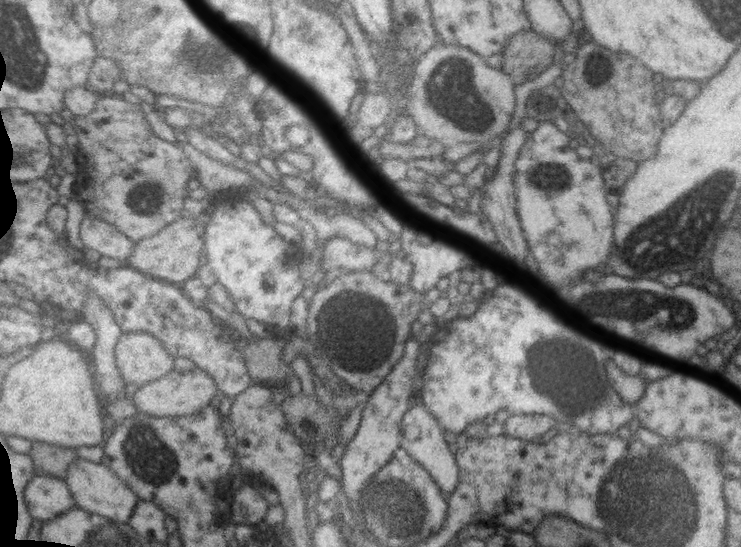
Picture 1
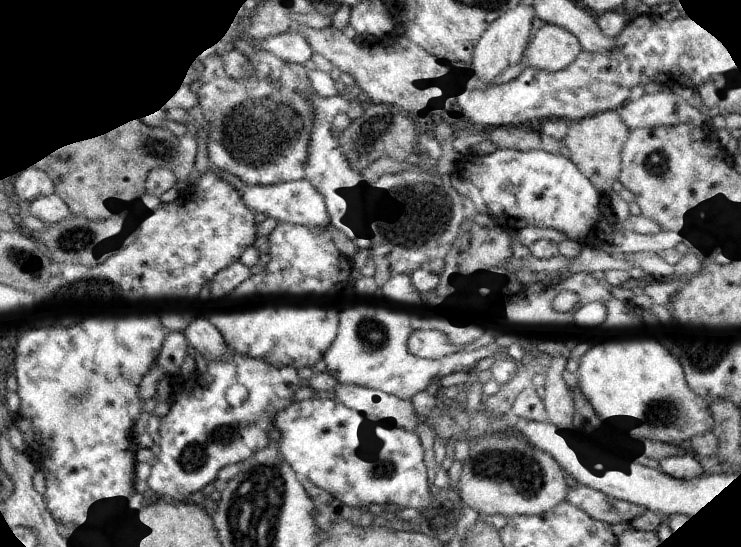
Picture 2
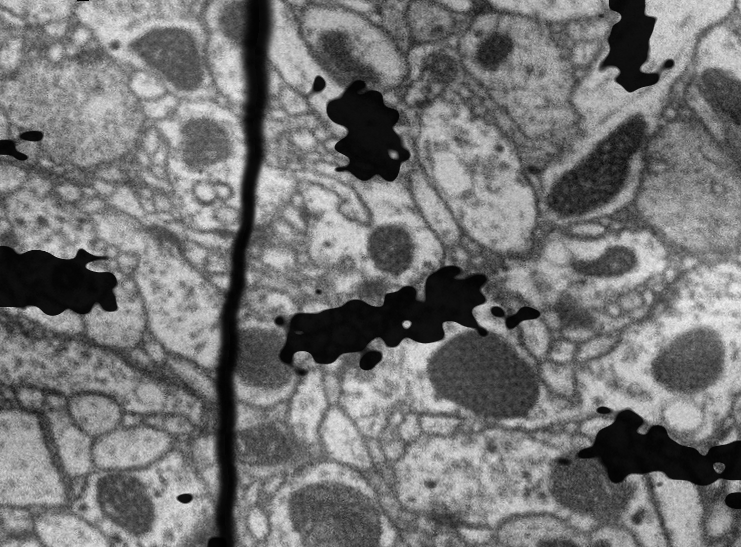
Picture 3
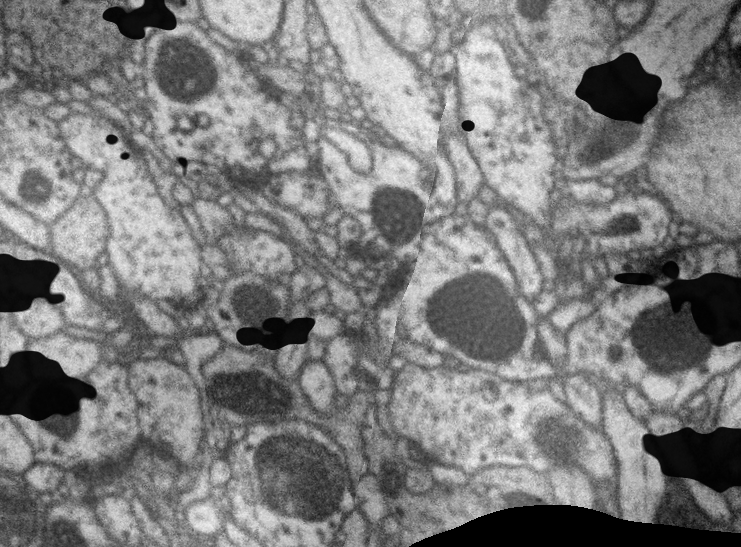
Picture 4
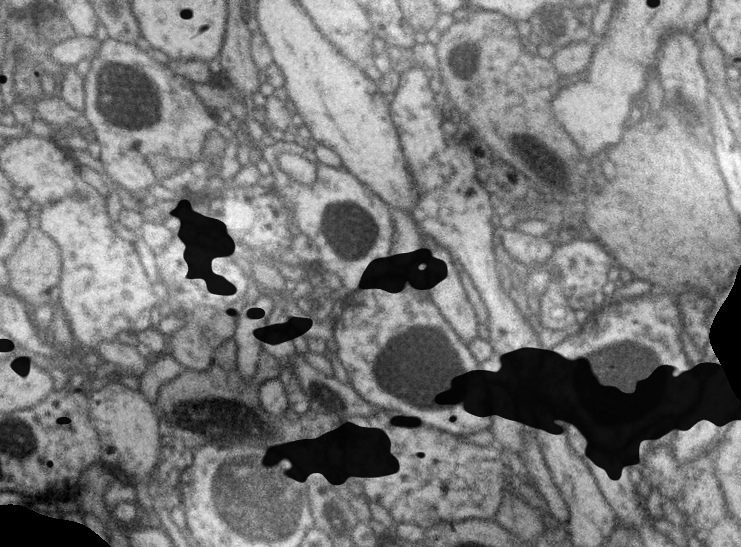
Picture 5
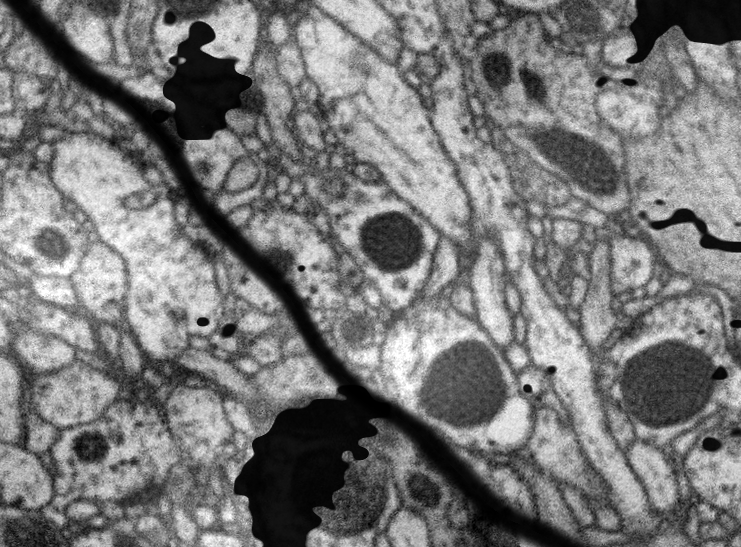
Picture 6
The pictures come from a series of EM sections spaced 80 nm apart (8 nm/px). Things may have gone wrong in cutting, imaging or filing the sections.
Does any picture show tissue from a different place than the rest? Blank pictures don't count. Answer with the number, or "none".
none

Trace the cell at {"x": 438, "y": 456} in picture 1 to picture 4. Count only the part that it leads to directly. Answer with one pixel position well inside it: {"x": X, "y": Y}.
{"x": 315, "y": 381}

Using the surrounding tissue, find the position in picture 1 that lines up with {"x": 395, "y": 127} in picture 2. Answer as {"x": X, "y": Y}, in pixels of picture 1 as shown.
{"x": 304, "y": 410}

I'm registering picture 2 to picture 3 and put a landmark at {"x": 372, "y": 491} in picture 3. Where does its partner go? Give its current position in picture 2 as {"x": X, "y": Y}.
{"x": 251, "y": 182}

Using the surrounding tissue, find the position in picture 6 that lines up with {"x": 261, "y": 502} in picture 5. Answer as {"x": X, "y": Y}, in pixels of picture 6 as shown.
{"x": 344, "y": 493}

